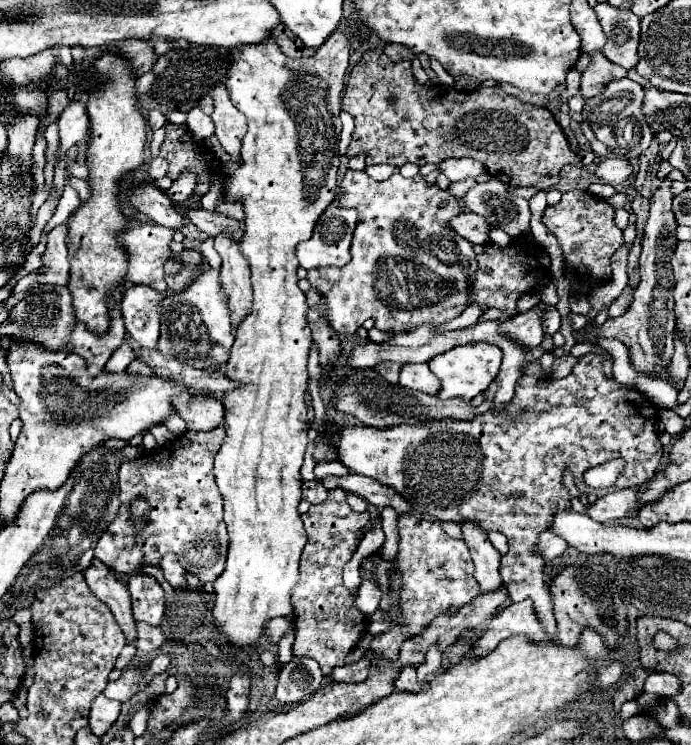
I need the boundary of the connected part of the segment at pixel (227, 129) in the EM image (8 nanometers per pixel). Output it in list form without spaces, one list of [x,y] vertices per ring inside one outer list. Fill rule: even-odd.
[[[218,83],[210,95],[214,97],[212,121],[216,125],[216,137],[226,153],[232,155],[232,161],[240,161],[240,145],[246,135],[244,115],[232,105],[228,89],[224,83]]]

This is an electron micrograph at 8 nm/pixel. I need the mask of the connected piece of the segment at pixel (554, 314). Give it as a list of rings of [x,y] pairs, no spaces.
[[[546,305],[544,313],[542,313],[542,329],[546,335],[554,335],[560,329],[560,313],[556,307],[548,309],[548,305]]]

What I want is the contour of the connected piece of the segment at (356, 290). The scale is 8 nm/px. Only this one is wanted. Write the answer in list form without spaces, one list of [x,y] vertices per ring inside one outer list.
[[[346,171],[342,183],[340,183],[340,191],[338,191],[338,203],[342,207],[348,207],[348,209],[356,209],[358,211],[358,225],[356,225],[356,231],[354,231],[354,239],[352,239],[352,247],[350,247],[350,253],[352,253],[352,261],[344,267],[324,267],[324,269],[312,269],[308,271],[308,283],[312,287],[316,287],[324,299],[326,299],[326,305],[328,305],[328,321],[332,325],[332,329],[336,329],[338,333],[342,335],[354,335],[358,331],[358,327],[366,321],[366,319],[376,319],[376,327],[382,329],[382,331],[394,331],[394,333],[408,333],[420,325],[442,325],[442,323],[448,323],[452,321],[454,317],[458,317],[462,313],[462,309],[466,309],[466,299],[468,299],[468,275],[472,277],[472,273],[476,273],[476,253],[472,249],[472,245],[468,241],[464,241],[450,225],[448,221],[452,217],[456,217],[456,213],[460,213],[460,203],[456,197],[452,197],[448,191],[442,191],[438,189],[438,185],[426,185],[426,181],[422,179],[422,175],[416,175],[412,179],[406,179],[402,177],[400,173],[394,173],[390,179],[386,181],[374,181],[370,179],[364,171]]]

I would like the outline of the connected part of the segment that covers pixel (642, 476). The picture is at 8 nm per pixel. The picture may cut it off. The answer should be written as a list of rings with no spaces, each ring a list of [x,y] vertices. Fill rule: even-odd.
[[[588,353],[580,357],[576,369],[564,379],[538,379],[532,375],[522,375],[516,383],[514,399],[506,405],[504,411],[488,411],[474,417],[472,421],[432,421],[416,425],[398,425],[392,429],[374,429],[374,427],[338,427],[330,431],[332,443],[338,447],[340,461],[358,475],[372,477],[388,487],[394,487],[406,501],[412,501],[414,511],[422,513],[434,521],[466,521],[474,519],[486,531],[500,531],[506,535],[510,551],[502,557],[500,575],[506,583],[510,599],[514,603],[532,599],[536,617],[544,625],[544,641],[558,641],[556,621],[552,615],[552,599],[544,581],[544,561],[532,553],[538,535],[548,525],[548,517],[556,509],[570,507],[570,495],[562,483],[564,471],[570,469],[574,485],[582,493],[596,493],[598,497],[606,495],[608,489],[592,489],[584,483],[584,471],[604,465],[612,459],[622,457],[624,469],[618,475],[614,489],[626,489],[646,483],[664,455],[664,447],[656,433],[658,413],[656,407],[648,407],[648,399],[630,385],[622,385],[616,379],[606,379],[602,373],[602,357]],[[512,493],[524,493],[514,497]]]

